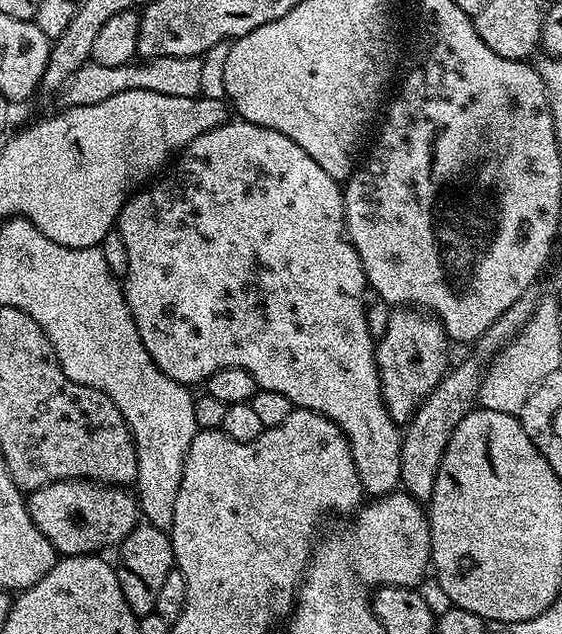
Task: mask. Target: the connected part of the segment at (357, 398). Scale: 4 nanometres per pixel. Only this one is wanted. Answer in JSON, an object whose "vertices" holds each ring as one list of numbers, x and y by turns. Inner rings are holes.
{"vertices":[[237,117,222,123,216,129,208,129,208,133,200,133,200,137,191,141,177,156,173,167,174,175,178,179,159,178,145,189,131,194,120,209,116,224,118,236,124,241,124,249,128,249,128,273,121,280,122,291,126,295,128,309,136,321,136,329,144,341,144,349,148,349,148,357,152,357,159,369,168,377,172,377,172,381,187,385,205,384,206,379,212,377,212,373,229,367,239,367,252,373,261,390,284,393,284,397,288,397,288,401,292,401,295,408,314,411,325,419,331,419,346,434,356,473,367,496,391,495,399,490,402,482,402,431,400,424,388,413,382,396,376,336,370,331,368,323,366,273,352,241,346,235,344,201,339,180,328,177,328,173,324,173,324,169,320,169,320,165,316,165,316,161,312,161,312,157,308,157,308,153,304,153,300,145,296,145,296,141,284,137,284,133]]}

